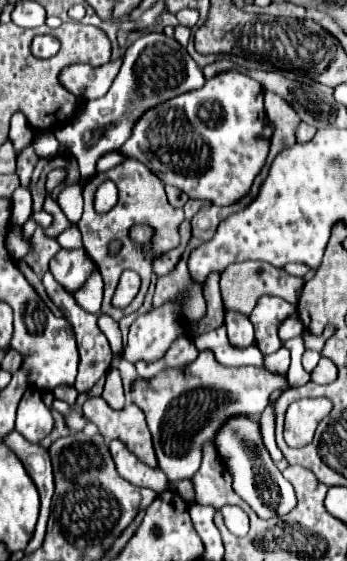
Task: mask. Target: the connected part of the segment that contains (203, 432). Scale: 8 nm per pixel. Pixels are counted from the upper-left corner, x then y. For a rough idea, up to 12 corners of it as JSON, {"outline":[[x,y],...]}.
{"outline":[[219,365],[135,381],[167,479],[191,479],[231,415],[259,419],[285,373]]}

